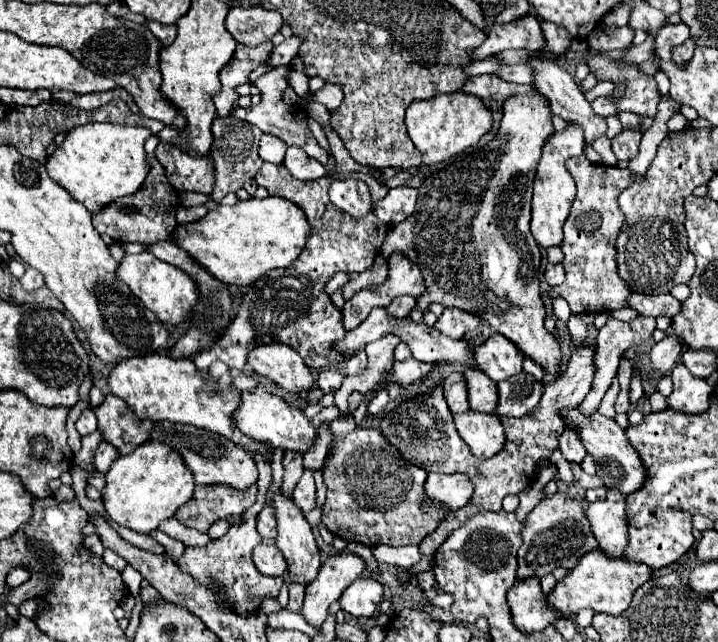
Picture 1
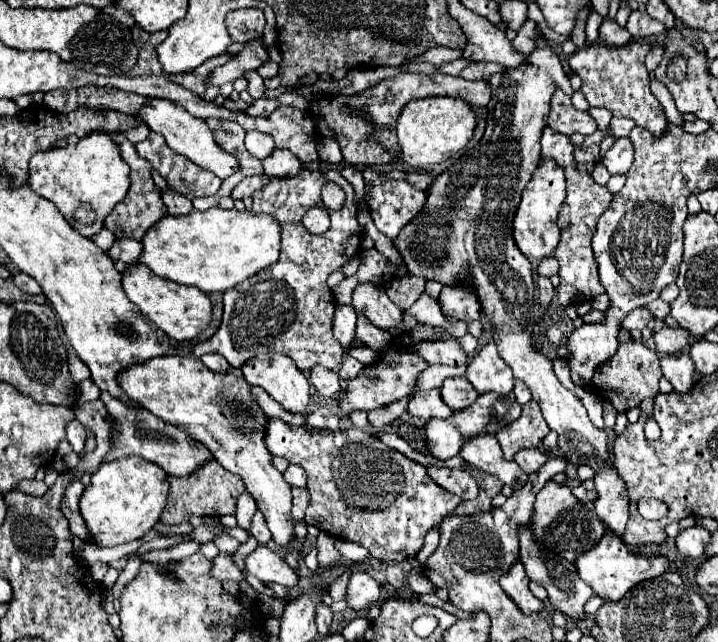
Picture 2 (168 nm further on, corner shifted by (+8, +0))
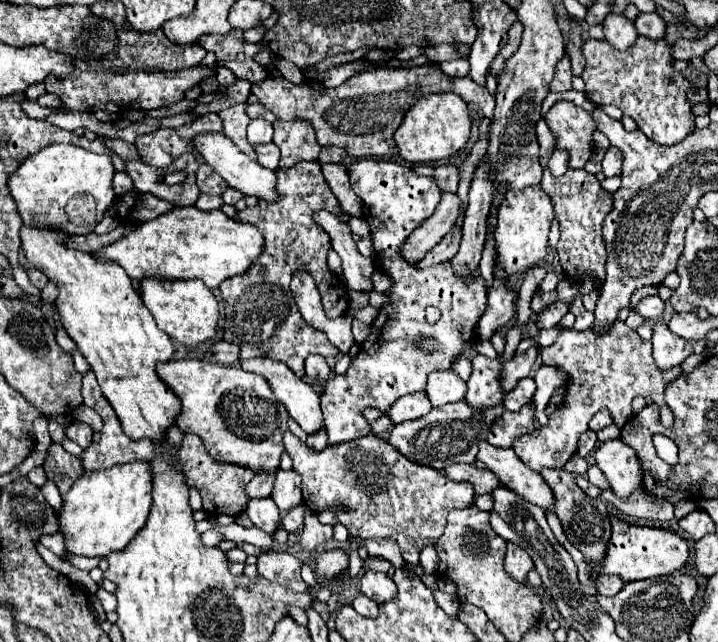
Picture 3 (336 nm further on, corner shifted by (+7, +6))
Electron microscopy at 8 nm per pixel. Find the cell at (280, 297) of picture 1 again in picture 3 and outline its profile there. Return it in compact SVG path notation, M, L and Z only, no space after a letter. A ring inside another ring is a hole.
M304 161L288 171L278 171L278 193L280 199L276 203L258 201L254 209L246 207L236 213L236 221L260 229L264 235L264 251L248 271L222 281L220 285L220 293L226 303L224 341L232 341L240 347L240 359L272 357L288 365L298 377L304 377L304 359L308 355L318 353L322 357L334 357L338 355L338 349L328 341L324 331L310 327L298 313L296 303L290 297L290 277L298 269L312 273L322 295L326 317L336 319L348 311L348 289L322 289L322 277L328 283L334 279L326 265L330 237L312 219L312 215L322 207L328 211L342 209L324 181L318 161Z

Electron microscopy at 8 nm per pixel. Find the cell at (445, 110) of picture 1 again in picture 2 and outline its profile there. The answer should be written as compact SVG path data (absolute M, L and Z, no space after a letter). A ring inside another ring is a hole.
M451 97L413 99L411 103L407 103L407 107L401 111L397 119L395 131L397 131L399 147L403 151L401 159L413 169L425 169L429 165L441 163L469 143L475 127L477 127L477 119L471 105L459 99L451 99Z

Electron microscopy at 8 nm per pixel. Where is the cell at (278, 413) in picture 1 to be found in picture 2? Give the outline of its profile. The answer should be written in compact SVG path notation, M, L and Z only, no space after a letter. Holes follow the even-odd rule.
M269 417L265 443L271 455L285 457L289 463L301 463L301 467L307 471L307 489L311 493L311 503L305 511L305 521L337 539L347 539L363 545L375 559L383 563L395 563L415 557L423 545L427 531L461 503L457 495L451 495L437 487L423 465L407 459L403 453L383 445L375 435L357 427L345 431L317 431L307 429L305 425L293 427L283 419Z

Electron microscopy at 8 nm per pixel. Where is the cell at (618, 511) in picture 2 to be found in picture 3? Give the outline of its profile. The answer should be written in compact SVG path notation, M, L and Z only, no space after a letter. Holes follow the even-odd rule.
M620 437L604 441L596 449L594 459L610 481L614 495L628 497L634 489L640 487L640 459L630 445L624 445L624 441L620 441Z

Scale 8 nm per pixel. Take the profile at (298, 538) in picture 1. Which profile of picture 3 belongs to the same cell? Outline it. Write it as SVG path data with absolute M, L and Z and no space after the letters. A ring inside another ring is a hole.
M180 359L158 365L158 375L162 381L174 389L174 393L182 401L182 413L176 423L184 433L196 433L202 437L208 453L222 463L238 463L252 471L278 471L280 455L284 453L282 435L288 431L288 411L280 401L276 401L272 387L262 375L248 373L240 365L216 365L196 359Z

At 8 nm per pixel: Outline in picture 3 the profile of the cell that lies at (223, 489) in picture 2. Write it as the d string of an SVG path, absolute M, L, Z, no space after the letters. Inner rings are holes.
M184 435L184 441L178 451L178 461L184 467L188 487L196 487L200 491L204 511L208 511L210 515L226 513L226 515L236 517L246 509L248 495L244 493L244 489L246 489L248 481L254 477L252 469L244 469L240 465L224 465L224 463L218 463L216 459L208 457L204 443L196 435Z

